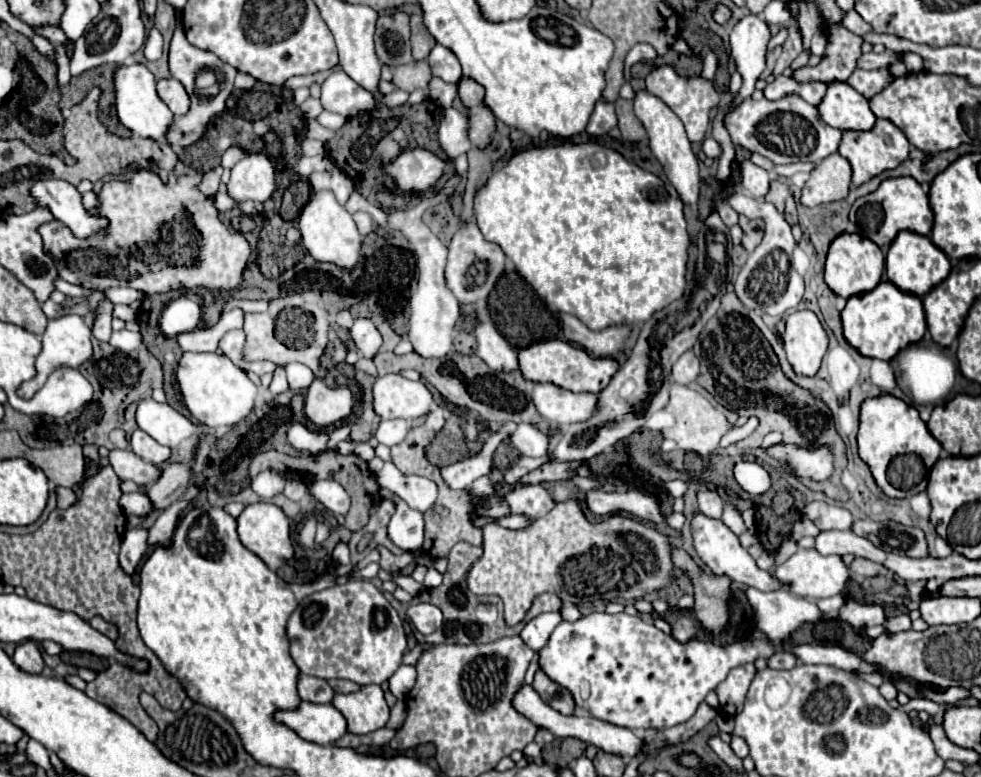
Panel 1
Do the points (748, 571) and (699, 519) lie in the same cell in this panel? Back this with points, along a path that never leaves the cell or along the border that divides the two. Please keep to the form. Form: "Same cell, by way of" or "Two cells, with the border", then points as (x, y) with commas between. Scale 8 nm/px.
Same cell, by way of (707, 527)

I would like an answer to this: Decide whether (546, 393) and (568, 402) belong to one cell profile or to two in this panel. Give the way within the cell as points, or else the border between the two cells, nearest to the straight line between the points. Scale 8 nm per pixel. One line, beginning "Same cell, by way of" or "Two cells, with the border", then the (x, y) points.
Same cell, by way of (557, 399)

